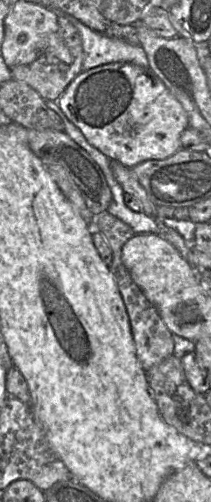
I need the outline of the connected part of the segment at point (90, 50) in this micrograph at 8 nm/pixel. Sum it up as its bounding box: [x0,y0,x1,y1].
[66,16,150,71]

